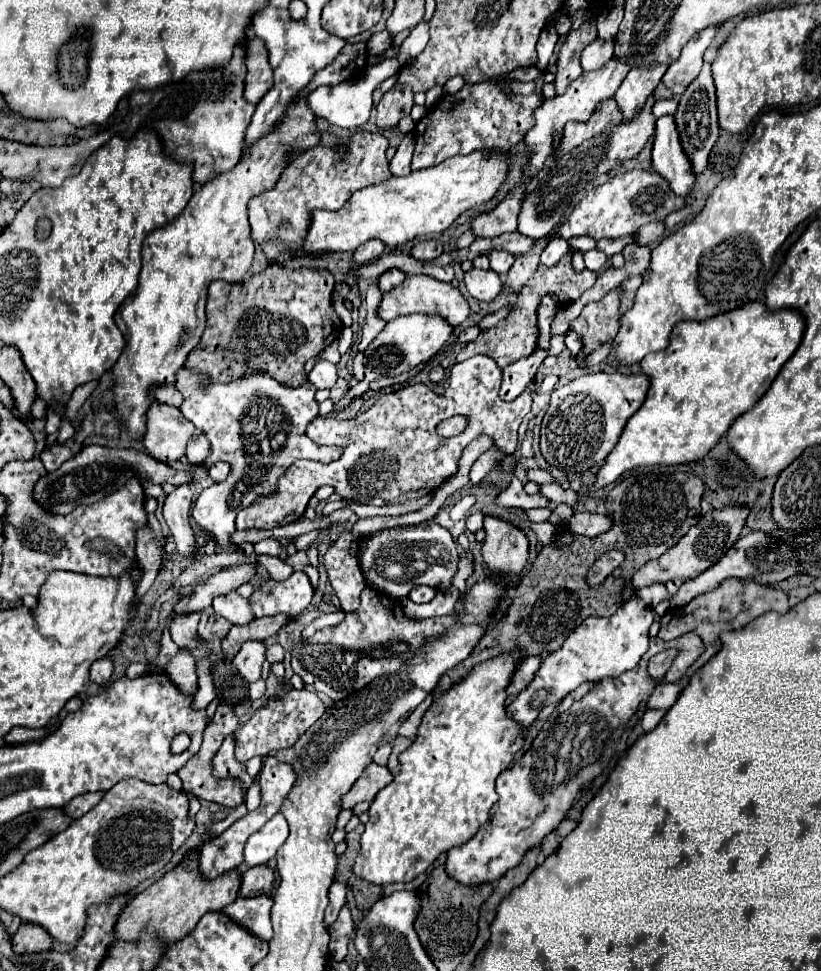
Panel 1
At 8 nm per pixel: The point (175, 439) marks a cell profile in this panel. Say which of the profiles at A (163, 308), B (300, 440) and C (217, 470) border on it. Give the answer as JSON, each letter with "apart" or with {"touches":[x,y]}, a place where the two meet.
{"A":{"touches":[145,419]},"B":{"touches":[190,421]},"C":"apart"}

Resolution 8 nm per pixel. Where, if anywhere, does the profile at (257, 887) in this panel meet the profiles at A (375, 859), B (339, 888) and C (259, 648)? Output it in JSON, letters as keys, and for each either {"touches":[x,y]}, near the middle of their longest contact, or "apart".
{"A":"apart","B":"apart","C":"apart"}

